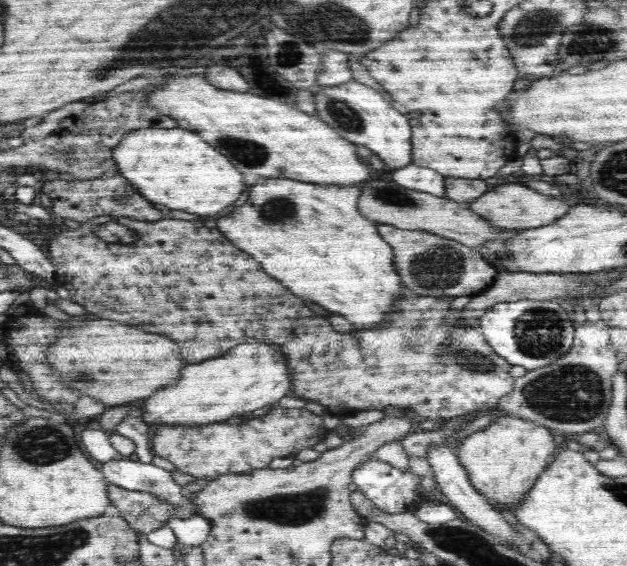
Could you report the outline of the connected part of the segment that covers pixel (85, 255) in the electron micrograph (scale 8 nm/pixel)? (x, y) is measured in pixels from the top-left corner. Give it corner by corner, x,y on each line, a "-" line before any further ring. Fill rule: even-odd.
105,215
82,223
80,227
77,227
76,229
70,228
66,232
57,234
53,239
51,239
47,249
47,256
55,266
55,279
57,279
55,283
59,283
61,287
65,287
65,289
71,293
71,299
73,299
75,303
87,307
89,313
93,313
93,315
97,315
97,317
101,317
101,319
113,319
113,321
121,321
121,323
129,323
129,325
141,325
141,331
149,331
149,333
159,333
159,335
167,335
167,337
171,337
171,339
175,340
177,345
179,345
179,354
181,354
181,358
185,360
185,363
189,364
199,363
211,358
222,356
231,350
232,347
243,342
273,343
277,348
279,348
279,350
281,350
281,352
283,352
285,360
289,359
287,364
289,364
289,372
291,372
291,389
293,389
293,393
290,393
290,395
304,401
309,400
319,403
325,407
329,415
337,416
340,419
358,412
359,410
383,410
384,407
389,407
389,405
391,405
391,407
399,408
405,412
411,411
413,415
425,417
427,420
435,420
438,418
441,418
441,420
449,420
450,418
467,415
467,413
471,411
491,413
491,409
497,407
499,399
503,399
505,395
509,395
509,393
513,391
513,383
515,379
513,379
509,374
512,365
507,362
505,358
495,353
489,345
471,345
471,331
473,331
473,335
479,335
479,337
483,337
483,335
481,335
477,329
467,329
467,331
459,331
459,329
455,331
455,329
453,329
453,327
459,323
461,313
453,313
453,315
435,315
435,317
429,317
427,321
411,321
411,319
425,319
425,317
419,317
419,315
407,315
407,319
405,319
404,294
403,299
399,299
401,303
395,301
395,303
397,303
397,305
395,305
397,309
393,309
393,319
391,319
391,323
389,323
387,327
383,327
383,329
371,329
371,331
365,329
365,331
353,333
353,337
343,337
341,332
337,333
334,331
327,318
323,319
319,313
316,313
313,309
309,309
309,307
305,305
305,300
303,298
297,297
290,289
287,289
283,283
272,278
270,275
267,275
265,270
262,269
261,265
259,265
257,260
253,259
251,255
247,255
245,251
241,251
239,247
235,247
235,245
233,245
229,239
225,239
225,237
223,237
223,241
221,241
221,233
219,233
217,229
203,227
201,221
199,221
199,223
189,223
189,221
179,221
179,219
161,219
161,221
147,223
147,221
137,221
137,219
129,219
127,217
112,219
109,215
-
111,220
116,220
121,223
121,225
125,225
127,229
135,231
139,239
137,239
135,243
131,243
131,245
109,245
109,243
103,243
101,239
93,237
94,233
91,230
93,227
97,227
97,225
105,225
105,223
109,223
-
251,297
255,297
253,303
249,303
-
215,307
217,307
217,309
223,309
223,307
225,307
225,311
221,311
221,313
225,313
225,319
221,319
221,321
219,321
219,319
213,319
213,321
217,321
219,325
213,325
213,327
189,327
191,321
193,321
193,319
191,319
193,315
199,315
199,317
201,317
201,313
205,313
205,311
201,311
201,309
215,309
-
449,331
455,331
451,343
449,343
447,337
445,337
-
467,347
471,347
471,367
467,367
467,363
465,363
465,361
459,361
459,357
457,357
457,353
459,353
461,349
467,349

